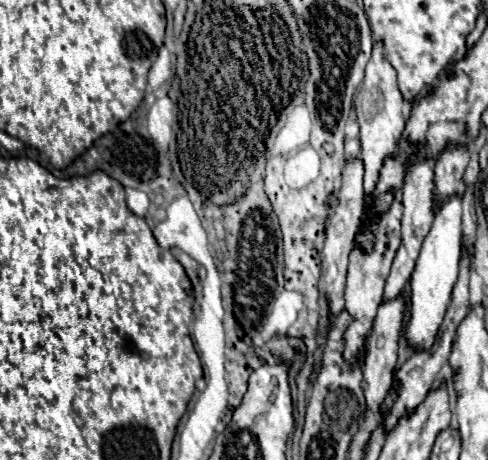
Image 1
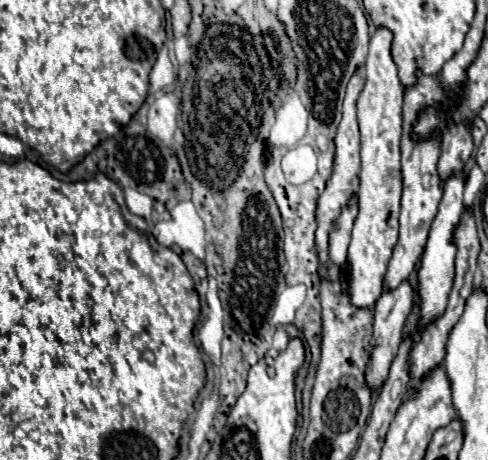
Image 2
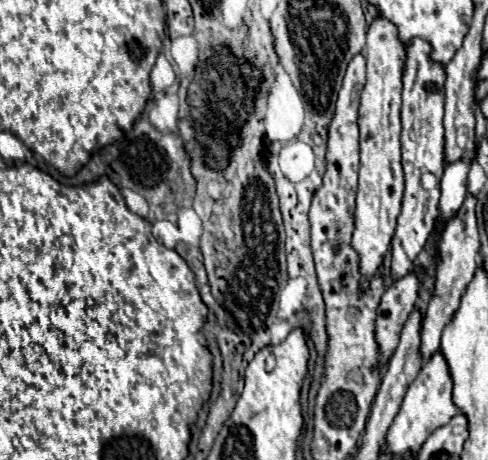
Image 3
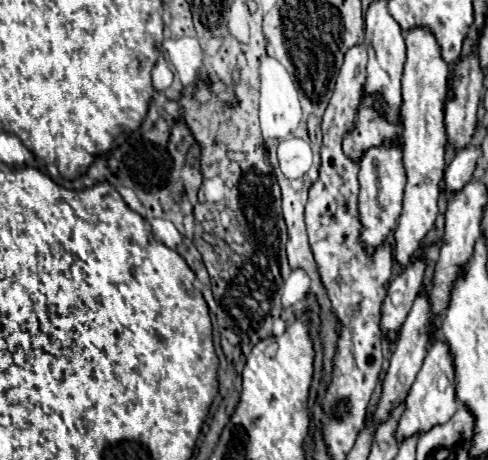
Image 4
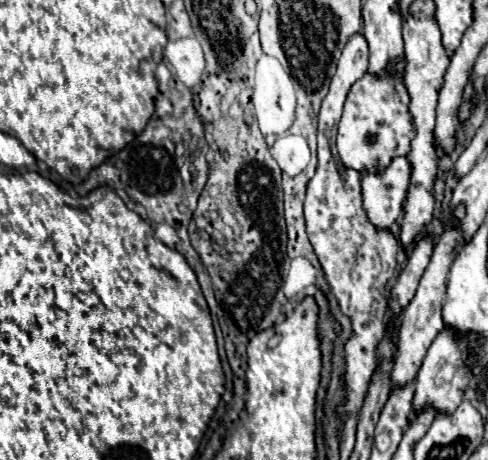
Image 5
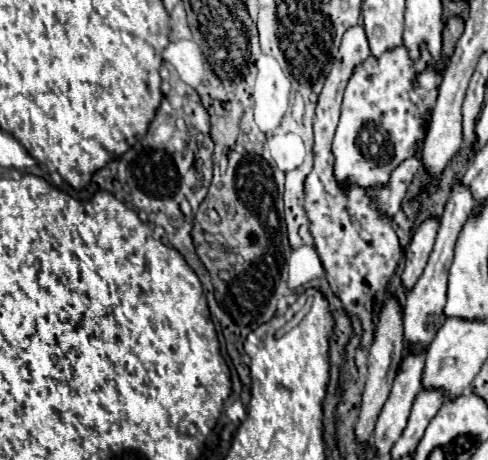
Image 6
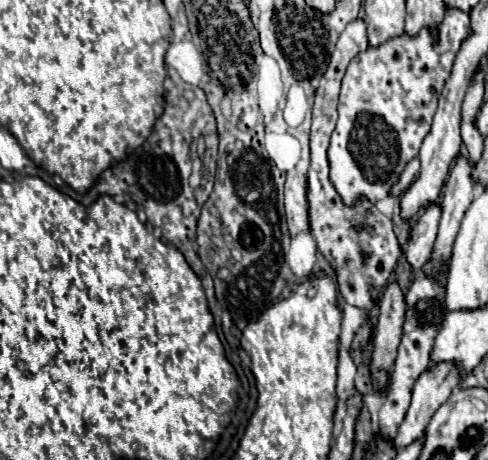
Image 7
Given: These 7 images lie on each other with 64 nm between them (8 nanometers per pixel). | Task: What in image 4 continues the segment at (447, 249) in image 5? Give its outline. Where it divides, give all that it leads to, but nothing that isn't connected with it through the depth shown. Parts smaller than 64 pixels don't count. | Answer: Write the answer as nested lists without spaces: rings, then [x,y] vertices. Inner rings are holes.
[[[418,294],[418,298],[414,300],[414,306],[406,318],[406,322],[402,324],[398,342],[396,342],[396,350],[390,358],[390,366],[388,372],[382,380],[382,390],[380,390],[380,398],[374,410],[374,420],[372,420],[372,430],[376,432],[376,424],[380,424],[380,420],[388,420],[388,412],[392,412],[392,408],[396,408],[396,404],[400,404],[406,394],[408,388],[412,386],[418,370],[422,368],[424,356],[428,352],[428,336],[430,336],[430,324],[432,324],[432,316],[430,316],[430,302],[424,294]]]

